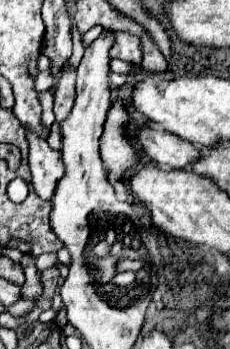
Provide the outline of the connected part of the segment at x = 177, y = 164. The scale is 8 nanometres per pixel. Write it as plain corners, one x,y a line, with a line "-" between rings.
142,129
138,141
146,155
150,155
156,163
164,163
172,169
186,169
190,163
202,157
202,151
196,145
164,131

